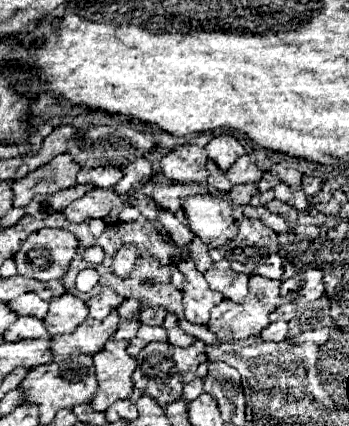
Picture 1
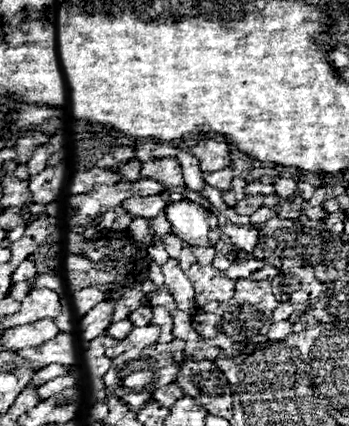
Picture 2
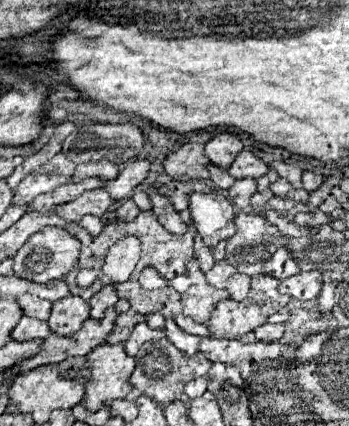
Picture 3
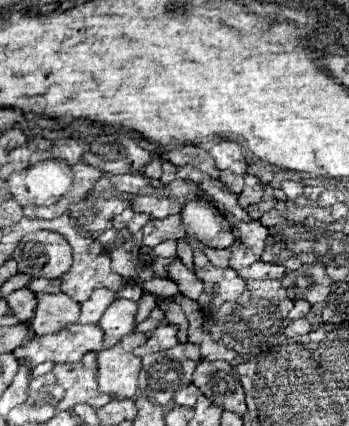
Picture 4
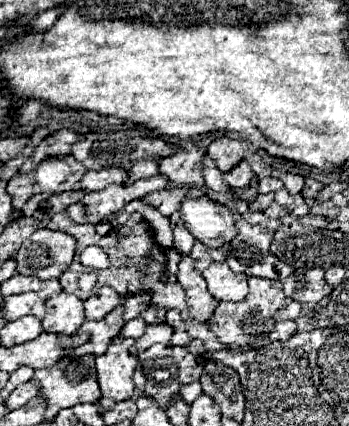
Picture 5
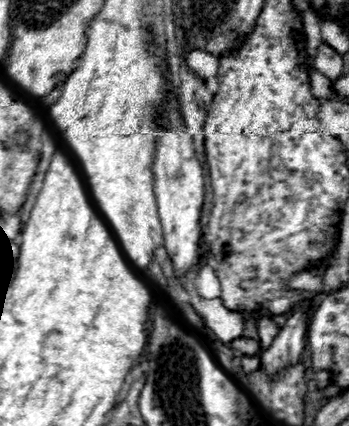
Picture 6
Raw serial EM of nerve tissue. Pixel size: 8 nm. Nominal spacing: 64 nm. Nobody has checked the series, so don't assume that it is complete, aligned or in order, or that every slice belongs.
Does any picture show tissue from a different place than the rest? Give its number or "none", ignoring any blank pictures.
6

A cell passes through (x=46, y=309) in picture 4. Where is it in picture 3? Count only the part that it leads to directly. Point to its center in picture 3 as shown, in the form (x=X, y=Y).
(x=68, y=315)

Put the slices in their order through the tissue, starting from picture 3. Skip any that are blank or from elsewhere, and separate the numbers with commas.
3, 1, 5, 2, 4

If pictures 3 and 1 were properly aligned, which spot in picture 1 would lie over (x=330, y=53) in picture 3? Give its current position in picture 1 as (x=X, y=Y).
(x=330, y=53)

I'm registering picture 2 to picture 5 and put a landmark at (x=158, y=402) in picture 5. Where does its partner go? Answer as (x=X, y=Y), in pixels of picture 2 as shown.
(x=129, y=403)

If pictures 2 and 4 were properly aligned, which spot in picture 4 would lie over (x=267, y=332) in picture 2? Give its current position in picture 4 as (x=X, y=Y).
(x=278, y=332)

